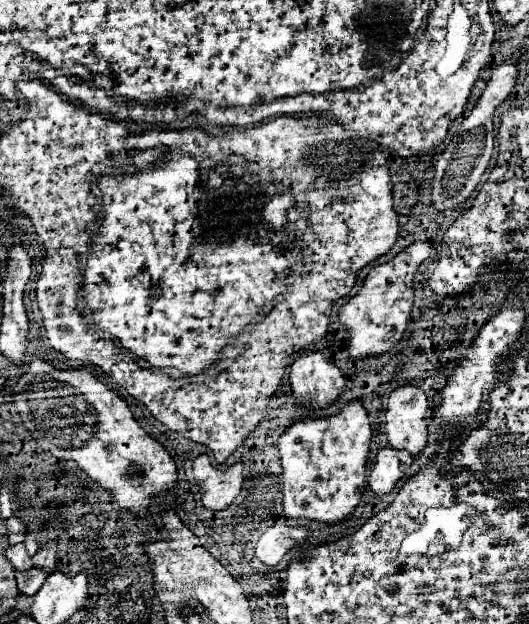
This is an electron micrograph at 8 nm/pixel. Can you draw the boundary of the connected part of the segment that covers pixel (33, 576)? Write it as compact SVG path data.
M32 569L30 573L16 573L16 583L18 583L18 591L22 593L22 595L34 595L38 589L40 589L40 585L46 581L46 573L42 573L42 571L38 571L38 569Z

